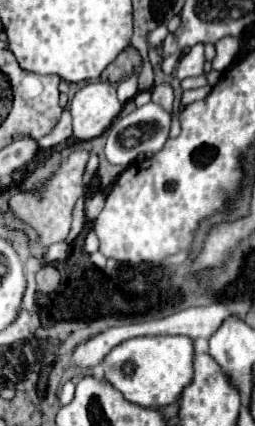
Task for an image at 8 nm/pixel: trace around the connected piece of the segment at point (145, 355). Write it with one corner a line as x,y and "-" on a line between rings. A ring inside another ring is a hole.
183,335
133,337
117,345
103,359
105,381
111,383
127,401
141,407
163,407
173,403
193,377
193,341

